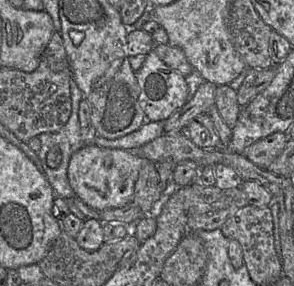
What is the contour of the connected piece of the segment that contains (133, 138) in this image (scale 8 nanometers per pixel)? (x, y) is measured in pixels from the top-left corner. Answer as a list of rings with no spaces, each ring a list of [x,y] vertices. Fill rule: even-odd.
[[[145,119],[145,124],[128,135],[117,139],[106,139],[97,135],[94,139],[94,144],[111,149],[124,149],[130,151],[149,143],[163,134],[163,121],[150,122]]]

